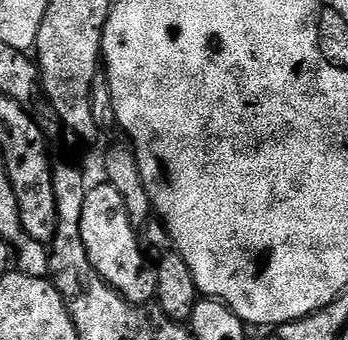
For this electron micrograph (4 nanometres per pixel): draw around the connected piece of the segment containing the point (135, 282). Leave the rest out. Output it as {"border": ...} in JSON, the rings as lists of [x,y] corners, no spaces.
{"border":[[[106,182],[92,183],[85,194],[85,207],[81,209],[81,242],[85,242],[85,254],[89,254],[93,270],[101,274],[112,290],[120,292],[127,303],[147,306],[155,300],[157,278],[154,267],[149,260],[147,264],[139,249],[135,232],[136,225],[129,218],[129,210],[125,210],[121,193]]]}

